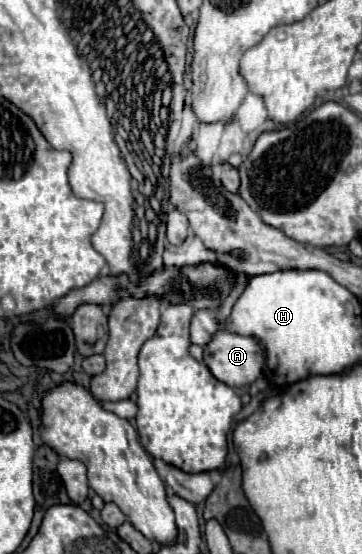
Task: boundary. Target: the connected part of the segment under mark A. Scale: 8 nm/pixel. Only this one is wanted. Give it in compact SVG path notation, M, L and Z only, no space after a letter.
M222 330L204 348L204 364L228 386L250 386L262 376L266 352L256 338Z

